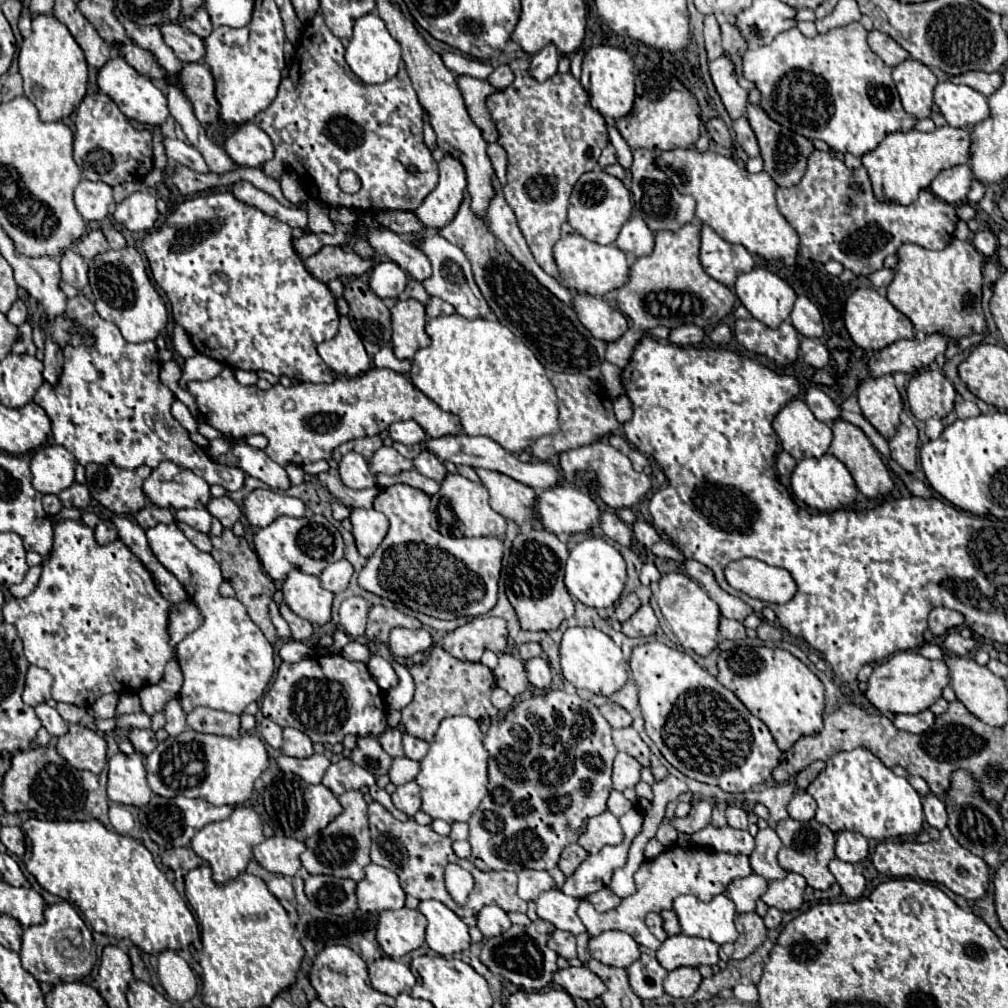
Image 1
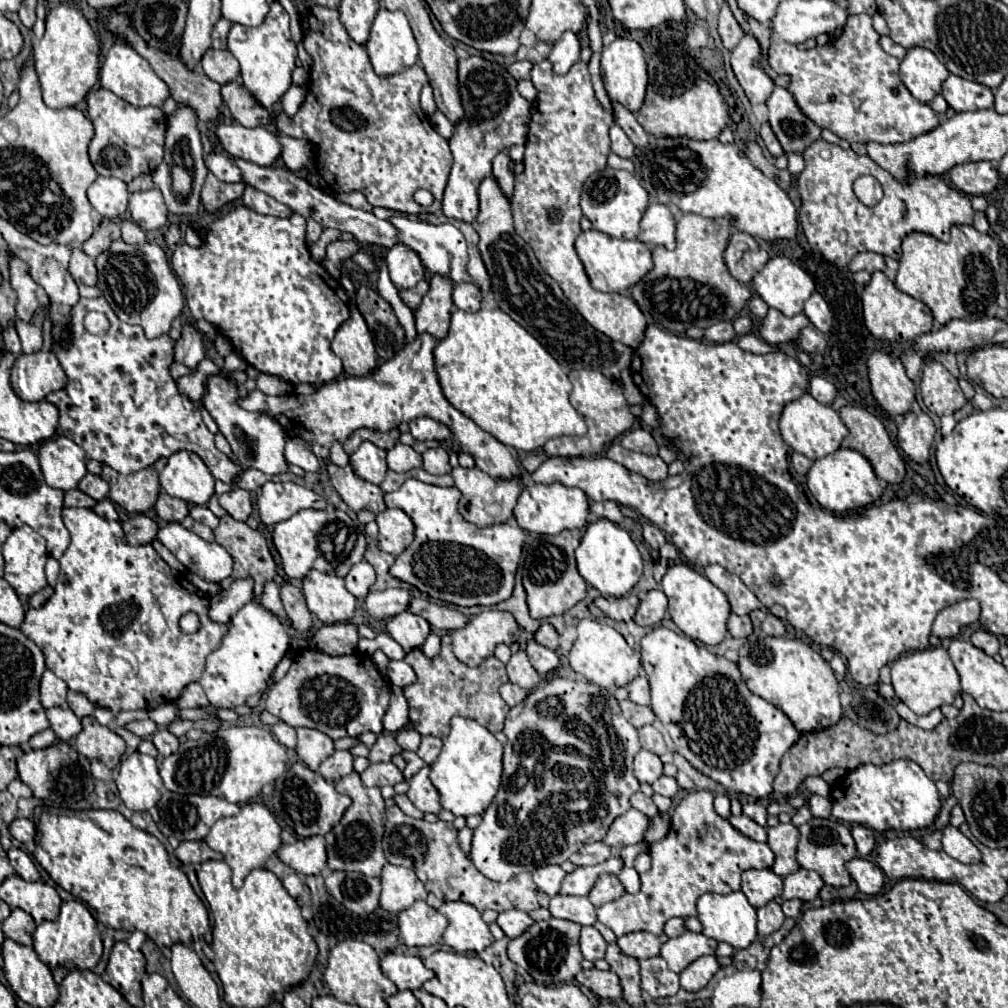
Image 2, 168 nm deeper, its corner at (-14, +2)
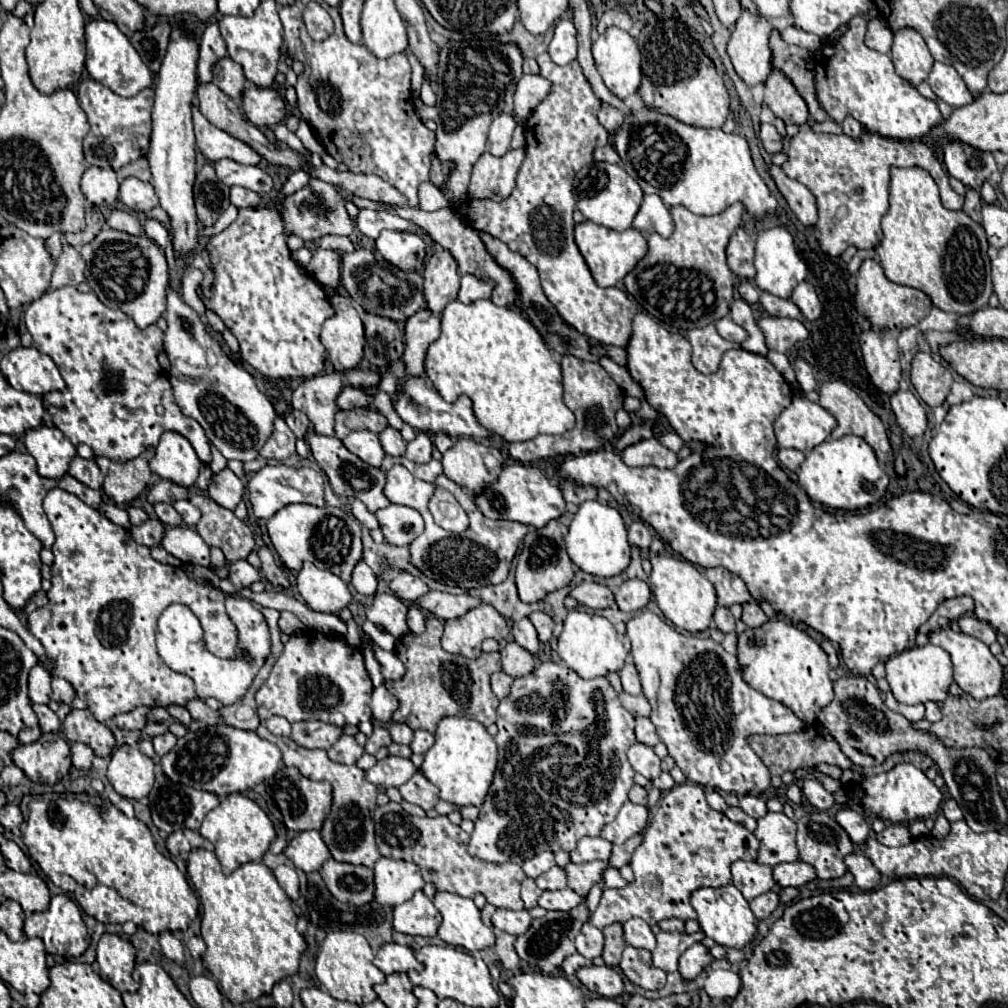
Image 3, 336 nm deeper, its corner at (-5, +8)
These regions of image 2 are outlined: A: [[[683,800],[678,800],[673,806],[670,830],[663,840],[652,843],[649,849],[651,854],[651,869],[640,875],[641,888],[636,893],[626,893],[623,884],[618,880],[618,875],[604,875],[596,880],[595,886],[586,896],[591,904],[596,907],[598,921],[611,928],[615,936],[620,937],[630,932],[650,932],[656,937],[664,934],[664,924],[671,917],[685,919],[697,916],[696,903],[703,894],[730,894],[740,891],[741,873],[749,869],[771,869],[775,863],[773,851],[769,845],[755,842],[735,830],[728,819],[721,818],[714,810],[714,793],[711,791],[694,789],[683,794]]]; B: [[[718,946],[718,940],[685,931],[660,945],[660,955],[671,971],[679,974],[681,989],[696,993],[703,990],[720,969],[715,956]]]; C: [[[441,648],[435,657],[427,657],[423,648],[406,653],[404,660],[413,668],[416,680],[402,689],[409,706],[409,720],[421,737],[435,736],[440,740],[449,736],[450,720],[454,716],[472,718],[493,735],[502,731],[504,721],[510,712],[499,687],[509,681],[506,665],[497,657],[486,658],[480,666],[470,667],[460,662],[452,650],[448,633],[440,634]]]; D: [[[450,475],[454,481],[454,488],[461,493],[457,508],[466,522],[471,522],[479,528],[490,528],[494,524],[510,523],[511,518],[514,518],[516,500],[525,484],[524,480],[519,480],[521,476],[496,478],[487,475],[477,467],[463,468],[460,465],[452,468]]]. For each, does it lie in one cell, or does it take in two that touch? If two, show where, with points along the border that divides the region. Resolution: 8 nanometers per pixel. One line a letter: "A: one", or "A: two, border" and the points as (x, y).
A: two, border (625, 893), (617, 899), (607, 901), (596, 908)
B: two, border (714, 956), (710, 954), (701, 955), (689, 963), (679, 974)
C: one
D: one

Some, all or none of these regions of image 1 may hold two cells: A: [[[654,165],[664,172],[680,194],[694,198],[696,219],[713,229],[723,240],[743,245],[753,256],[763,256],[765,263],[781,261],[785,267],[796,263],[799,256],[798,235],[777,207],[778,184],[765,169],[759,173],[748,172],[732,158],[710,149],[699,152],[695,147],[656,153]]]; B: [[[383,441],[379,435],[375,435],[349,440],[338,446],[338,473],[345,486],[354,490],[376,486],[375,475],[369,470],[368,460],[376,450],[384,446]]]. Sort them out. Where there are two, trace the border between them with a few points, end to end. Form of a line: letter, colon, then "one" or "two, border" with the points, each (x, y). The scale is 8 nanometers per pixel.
A: one
B: two, border (339, 456), (349, 450), (354, 450), (367, 461)

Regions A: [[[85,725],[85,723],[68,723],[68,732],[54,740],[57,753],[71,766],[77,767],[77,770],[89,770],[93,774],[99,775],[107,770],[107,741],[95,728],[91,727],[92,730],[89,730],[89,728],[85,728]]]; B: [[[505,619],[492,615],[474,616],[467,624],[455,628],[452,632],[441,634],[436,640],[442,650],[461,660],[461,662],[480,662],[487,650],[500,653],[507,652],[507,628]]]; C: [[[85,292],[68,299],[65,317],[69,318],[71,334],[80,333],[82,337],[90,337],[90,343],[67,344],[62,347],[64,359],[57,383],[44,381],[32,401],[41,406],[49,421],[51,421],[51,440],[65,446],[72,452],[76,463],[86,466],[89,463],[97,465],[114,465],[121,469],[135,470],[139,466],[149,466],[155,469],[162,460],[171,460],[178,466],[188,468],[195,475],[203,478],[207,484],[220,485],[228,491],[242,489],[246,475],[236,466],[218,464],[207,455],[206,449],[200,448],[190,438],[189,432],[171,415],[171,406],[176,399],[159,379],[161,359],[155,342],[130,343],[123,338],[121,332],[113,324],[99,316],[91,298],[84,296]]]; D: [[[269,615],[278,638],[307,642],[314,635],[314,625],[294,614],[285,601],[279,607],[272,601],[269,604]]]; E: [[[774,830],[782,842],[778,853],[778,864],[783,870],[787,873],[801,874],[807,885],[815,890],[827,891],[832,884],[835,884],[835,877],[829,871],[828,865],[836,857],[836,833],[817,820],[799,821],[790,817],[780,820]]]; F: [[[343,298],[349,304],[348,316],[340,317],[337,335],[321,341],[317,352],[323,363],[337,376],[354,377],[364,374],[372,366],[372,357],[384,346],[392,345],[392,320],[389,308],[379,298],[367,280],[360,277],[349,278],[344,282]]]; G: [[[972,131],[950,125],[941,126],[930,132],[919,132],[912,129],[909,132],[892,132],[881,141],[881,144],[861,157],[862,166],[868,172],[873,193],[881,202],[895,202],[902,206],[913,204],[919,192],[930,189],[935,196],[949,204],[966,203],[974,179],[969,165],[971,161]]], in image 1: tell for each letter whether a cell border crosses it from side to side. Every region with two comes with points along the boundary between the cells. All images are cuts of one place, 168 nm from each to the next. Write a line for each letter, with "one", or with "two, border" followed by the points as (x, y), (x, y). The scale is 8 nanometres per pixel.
A: one
B: one
C: one
D: two, border (278, 607), (278, 612), (286, 622), (292, 638)
E: one
F: two, border (348, 316), (350, 326), (360, 338), (370, 358)
G: two, border (968, 164), (963, 163), (946, 167), (930, 182), (928, 187)

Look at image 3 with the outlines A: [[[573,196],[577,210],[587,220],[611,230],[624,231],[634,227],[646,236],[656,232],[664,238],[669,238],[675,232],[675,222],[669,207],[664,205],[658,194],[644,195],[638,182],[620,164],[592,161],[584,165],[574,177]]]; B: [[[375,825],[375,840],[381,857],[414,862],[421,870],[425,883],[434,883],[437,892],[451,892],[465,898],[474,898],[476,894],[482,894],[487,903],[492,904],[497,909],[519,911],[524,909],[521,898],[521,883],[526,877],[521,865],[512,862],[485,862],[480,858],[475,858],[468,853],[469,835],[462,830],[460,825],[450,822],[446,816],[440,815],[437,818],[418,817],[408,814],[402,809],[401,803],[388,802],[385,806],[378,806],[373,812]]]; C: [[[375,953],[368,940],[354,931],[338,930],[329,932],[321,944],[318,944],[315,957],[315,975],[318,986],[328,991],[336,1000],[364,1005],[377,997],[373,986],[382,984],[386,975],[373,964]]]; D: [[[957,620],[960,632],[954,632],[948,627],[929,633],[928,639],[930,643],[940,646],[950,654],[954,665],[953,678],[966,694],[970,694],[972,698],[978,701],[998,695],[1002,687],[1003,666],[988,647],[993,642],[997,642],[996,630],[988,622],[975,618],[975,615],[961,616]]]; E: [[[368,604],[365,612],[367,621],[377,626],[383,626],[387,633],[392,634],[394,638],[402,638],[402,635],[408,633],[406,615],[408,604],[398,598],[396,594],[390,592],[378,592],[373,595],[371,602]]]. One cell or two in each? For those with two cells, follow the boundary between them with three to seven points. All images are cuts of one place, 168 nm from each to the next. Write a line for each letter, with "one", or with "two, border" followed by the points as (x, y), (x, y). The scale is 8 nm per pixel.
A: two, border (645, 195), (633, 217), (633, 226)
B: one
C: one
D: two, border (960, 631), (973, 635), (988, 645)
E: one

